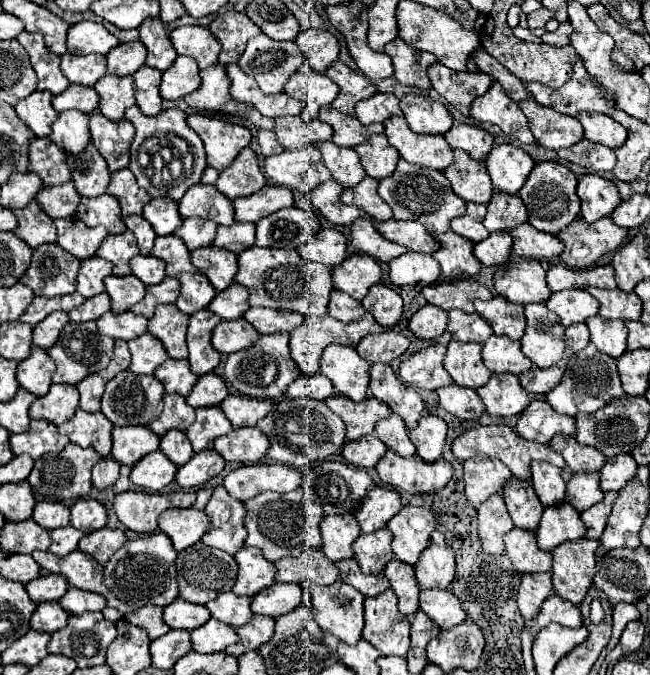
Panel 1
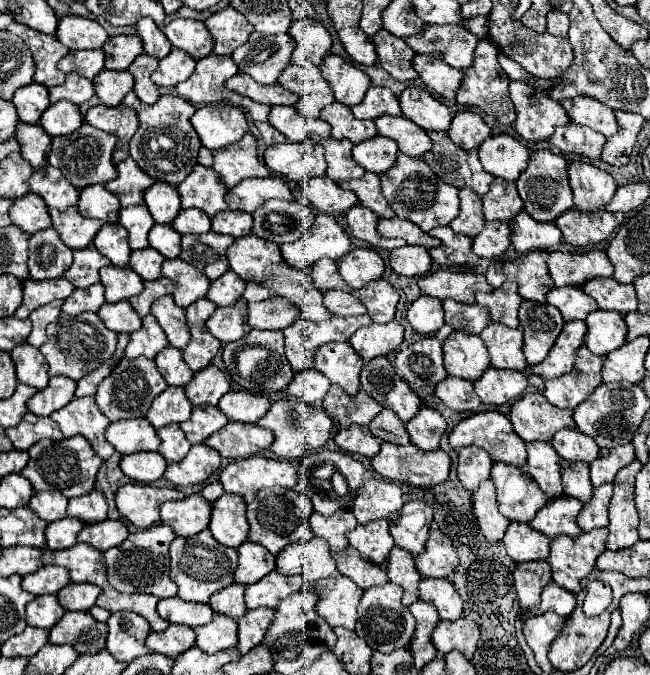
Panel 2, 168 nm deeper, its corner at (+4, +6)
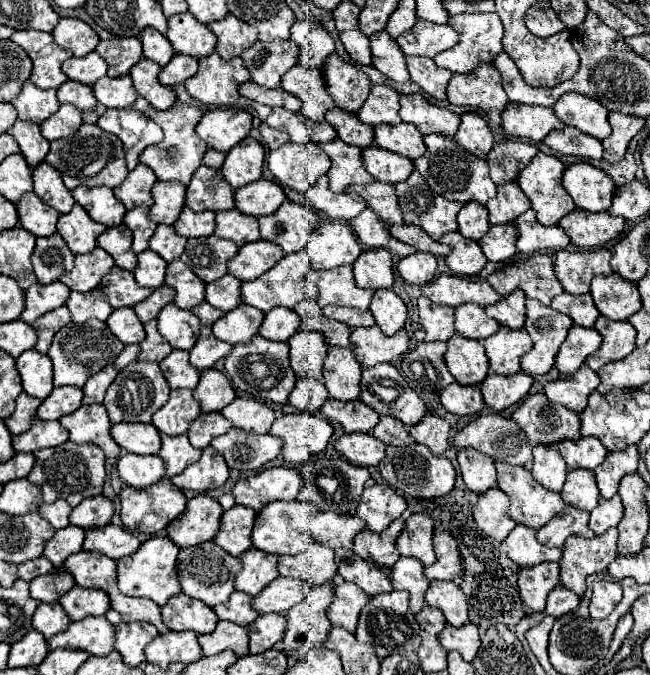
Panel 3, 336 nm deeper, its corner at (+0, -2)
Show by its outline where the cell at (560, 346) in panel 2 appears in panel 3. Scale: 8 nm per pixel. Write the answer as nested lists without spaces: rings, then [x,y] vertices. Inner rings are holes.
[[[571,326],[569,336],[561,344],[561,350],[555,360],[555,368],[561,376],[571,376],[579,370],[589,354],[593,354],[601,344],[601,336],[595,328],[579,328]]]

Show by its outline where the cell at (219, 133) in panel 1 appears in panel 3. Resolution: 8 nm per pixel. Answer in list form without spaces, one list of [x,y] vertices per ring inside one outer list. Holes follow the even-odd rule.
[[[215,108],[207,110],[195,132],[205,144],[217,152],[229,152],[237,146],[251,130],[251,114],[239,108]]]

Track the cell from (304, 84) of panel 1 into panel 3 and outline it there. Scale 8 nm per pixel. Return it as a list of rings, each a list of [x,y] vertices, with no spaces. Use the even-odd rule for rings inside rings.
[[[301,64],[293,66],[287,74],[283,74],[281,88],[303,102],[301,112],[313,122],[323,122],[325,112],[335,108],[335,102],[325,90],[323,72],[317,68],[303,68]]]

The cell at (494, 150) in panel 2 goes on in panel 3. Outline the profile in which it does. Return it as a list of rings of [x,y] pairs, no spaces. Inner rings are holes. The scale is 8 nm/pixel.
[[[507,140],[507,142],[495,144],[487,156],[491,180],[495,184],[515,182],[521,170],[533,160],[537,152],[539,150],[533,144],[519,142],[519,140]]]

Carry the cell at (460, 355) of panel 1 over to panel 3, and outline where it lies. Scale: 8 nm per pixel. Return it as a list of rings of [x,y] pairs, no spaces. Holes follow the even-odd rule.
[[[455,334],[447,342],[445,362],[453,378],[463,386],[479,386],[489,374],[489,360],[479,340]]]

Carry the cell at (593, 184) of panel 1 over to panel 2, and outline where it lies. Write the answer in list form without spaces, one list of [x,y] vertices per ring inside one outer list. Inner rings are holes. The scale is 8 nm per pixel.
[[[581,160],[569,162],[567,176],[569,176],[569,186],[573,190],[575,208],[583,212],[605,208],[617,190],[613,176],[589,162]]]

